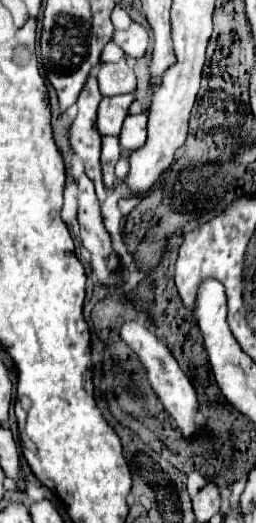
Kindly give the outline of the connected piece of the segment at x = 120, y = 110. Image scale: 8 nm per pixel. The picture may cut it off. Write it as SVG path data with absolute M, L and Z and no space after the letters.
M120 94L116 98L102 98L98 108L98 132L102 136L118 136L128 116L128 108L134 102L134 94Z

